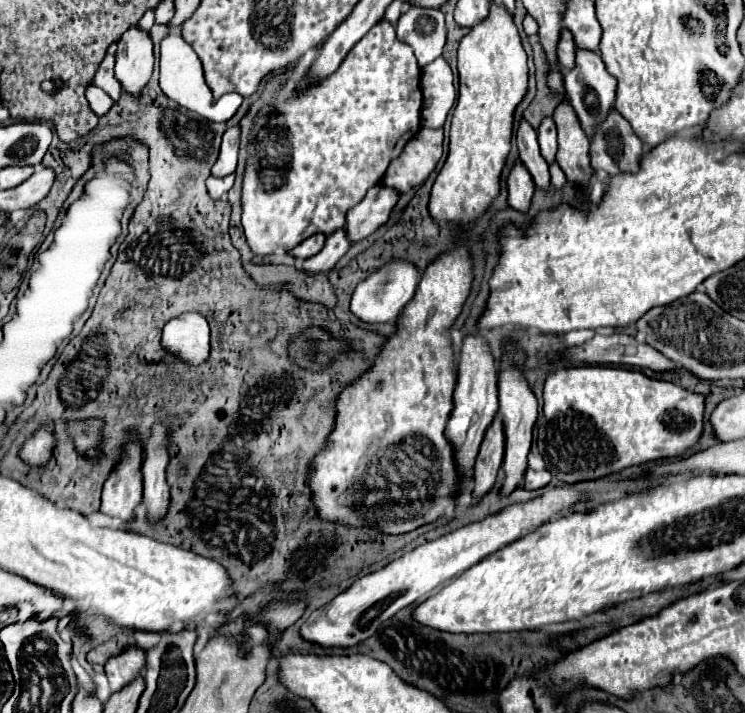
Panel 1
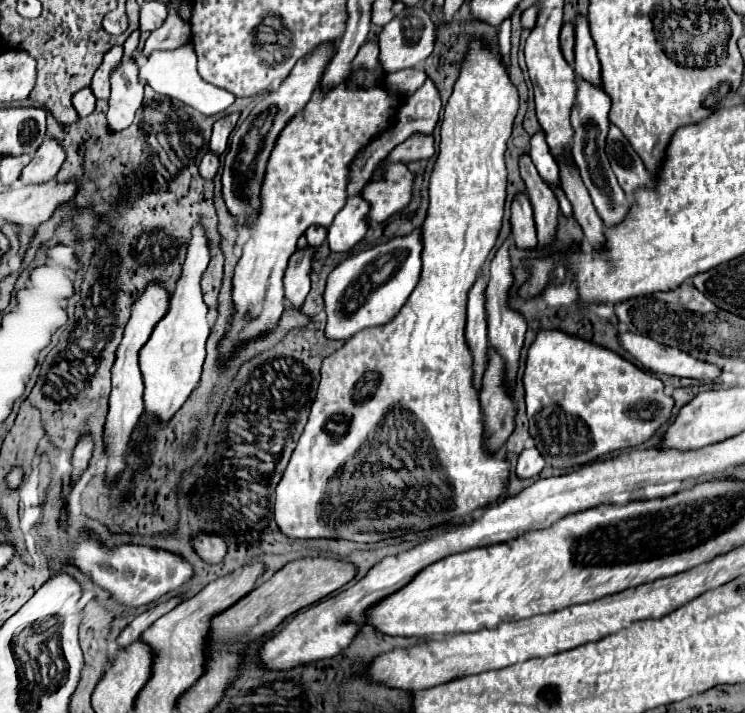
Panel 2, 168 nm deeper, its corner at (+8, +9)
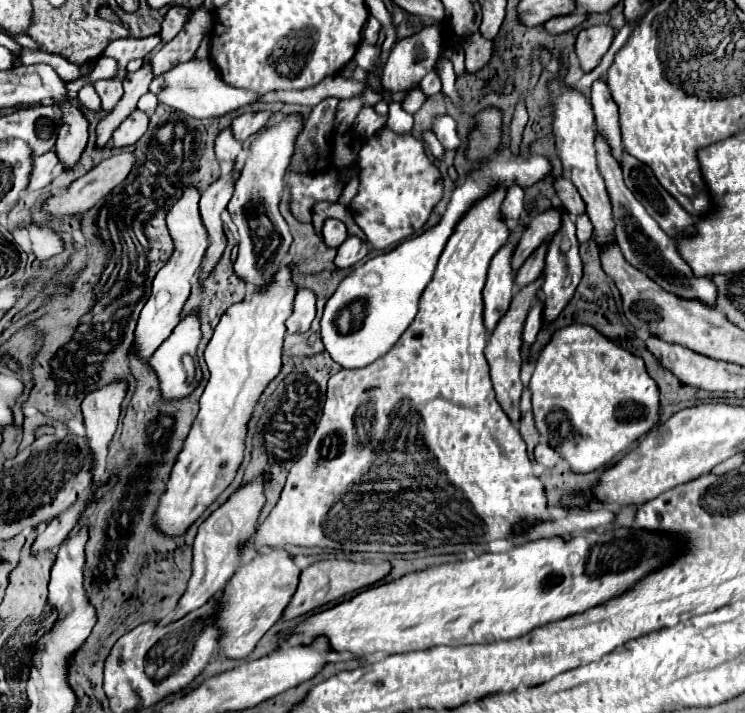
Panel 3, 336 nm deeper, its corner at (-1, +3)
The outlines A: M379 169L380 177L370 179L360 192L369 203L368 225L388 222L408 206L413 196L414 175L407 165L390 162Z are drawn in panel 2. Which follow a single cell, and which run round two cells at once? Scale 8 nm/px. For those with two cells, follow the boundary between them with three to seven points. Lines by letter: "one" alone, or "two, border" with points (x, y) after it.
A: one

